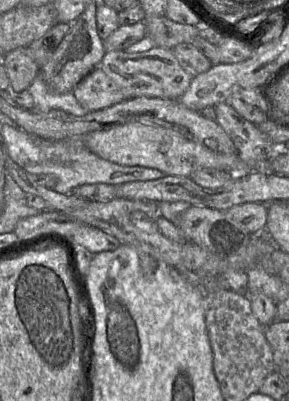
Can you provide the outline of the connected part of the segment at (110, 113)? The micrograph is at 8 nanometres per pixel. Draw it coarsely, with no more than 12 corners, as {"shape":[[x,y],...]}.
{"shape":[[126,99],[83,119],[172,128],[216,153],[236,152],[217,121],[177,100]]}

